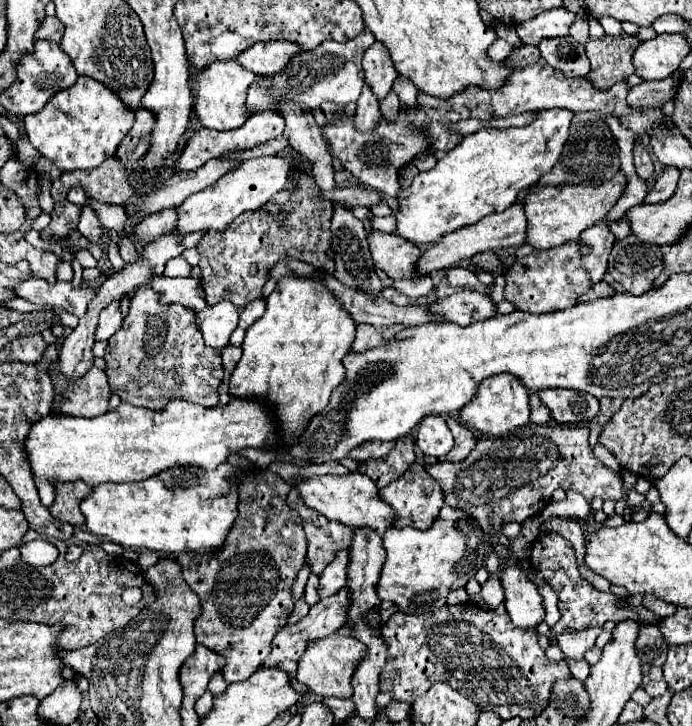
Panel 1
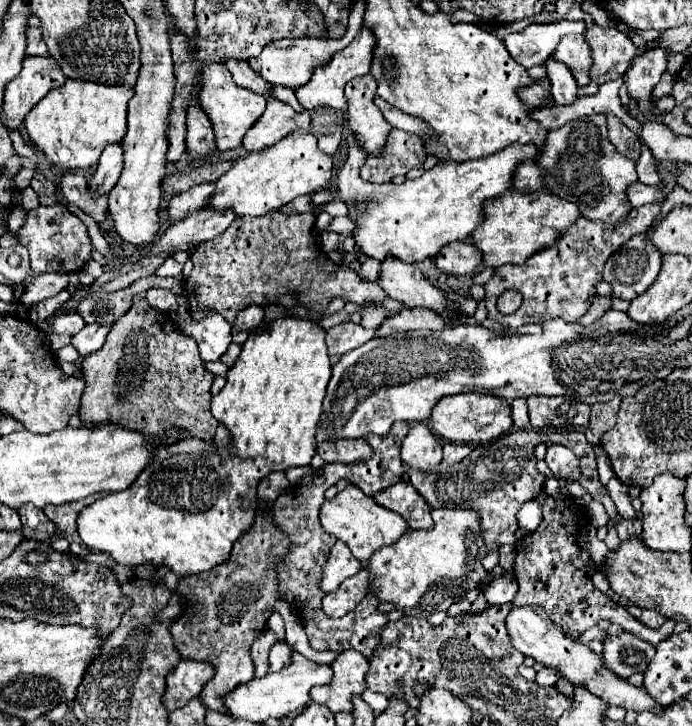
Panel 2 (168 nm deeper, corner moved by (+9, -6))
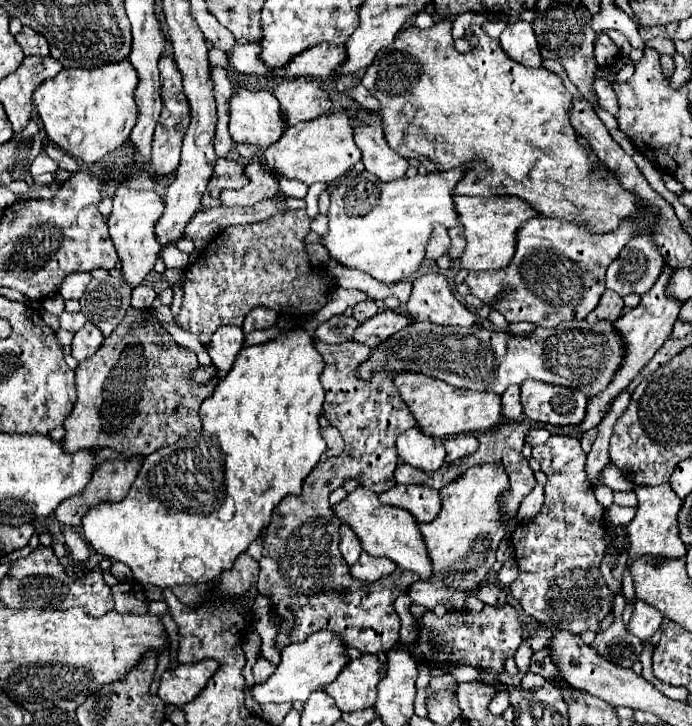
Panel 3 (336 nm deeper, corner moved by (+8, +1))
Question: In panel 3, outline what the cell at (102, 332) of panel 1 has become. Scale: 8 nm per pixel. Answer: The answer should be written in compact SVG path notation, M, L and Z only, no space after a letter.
M87 322L87 324L85 324L79 332L75 332L75 336L73 336L73 342L71 342L73 352L71 352L71 356L73 356L75 360L83 362L87 356L93 356L93 354L99 350L101 342L103 342L103 334L99 332L99 328L97 328L95 324Z

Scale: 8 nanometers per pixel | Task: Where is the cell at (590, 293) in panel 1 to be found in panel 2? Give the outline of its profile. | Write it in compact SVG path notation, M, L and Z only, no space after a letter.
M594 297L594 301L592 301L592 307L590 307L590 311L582 317L582 319L578 319L578 323L580 325L590 325L590 323L594 323L596 319L600 319L606 311L610 311L612 309L612 299L610 297Z

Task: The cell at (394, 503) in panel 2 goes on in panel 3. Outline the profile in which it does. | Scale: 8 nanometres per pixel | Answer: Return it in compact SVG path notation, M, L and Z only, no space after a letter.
M395 484L387 492L379 494L383 504L399 506L409 510L417 522L433 522L441 510L439 492L427 486L399 486Z

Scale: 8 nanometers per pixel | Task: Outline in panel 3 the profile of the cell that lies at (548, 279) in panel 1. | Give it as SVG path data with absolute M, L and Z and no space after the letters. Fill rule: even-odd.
M531 218L523 228L519 230L519 248L515 250L515 256L507 268L501 268L499 272L471 272L465 280L471 294L481 298L485 304L493 304L495 310L499 310L507 322L531 322L535 326L557 326L565 320L583 320L597 304L601 294L605 292L605 270L615 260L615 256L621 252L621 248L635 236L639 224L633 218L627 218L617 226L613 232L593 234L585 224L577 224L571 220L557 220L557 218ZM513 286L515 290L507 296L497 300L501 288Z

